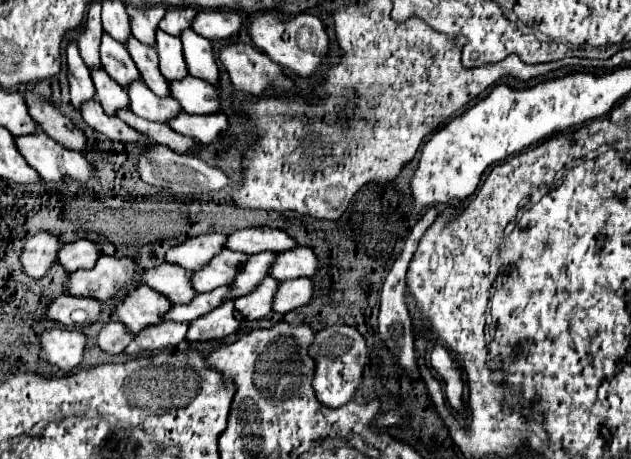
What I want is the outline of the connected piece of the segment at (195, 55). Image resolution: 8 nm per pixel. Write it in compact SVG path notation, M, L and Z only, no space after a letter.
M184 30L182 36L184 46L184 58L188 72L196 78L202 78L214 86L220 84L220 72L218 72L218 56L210 40L202 38L200 34L194 34L194 30Z

